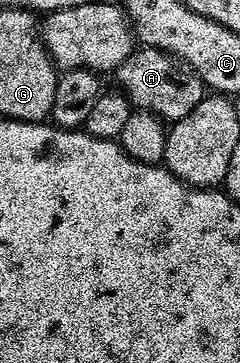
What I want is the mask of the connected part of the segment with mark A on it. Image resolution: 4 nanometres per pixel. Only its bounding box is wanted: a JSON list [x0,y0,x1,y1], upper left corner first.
[114,48,206,123]

